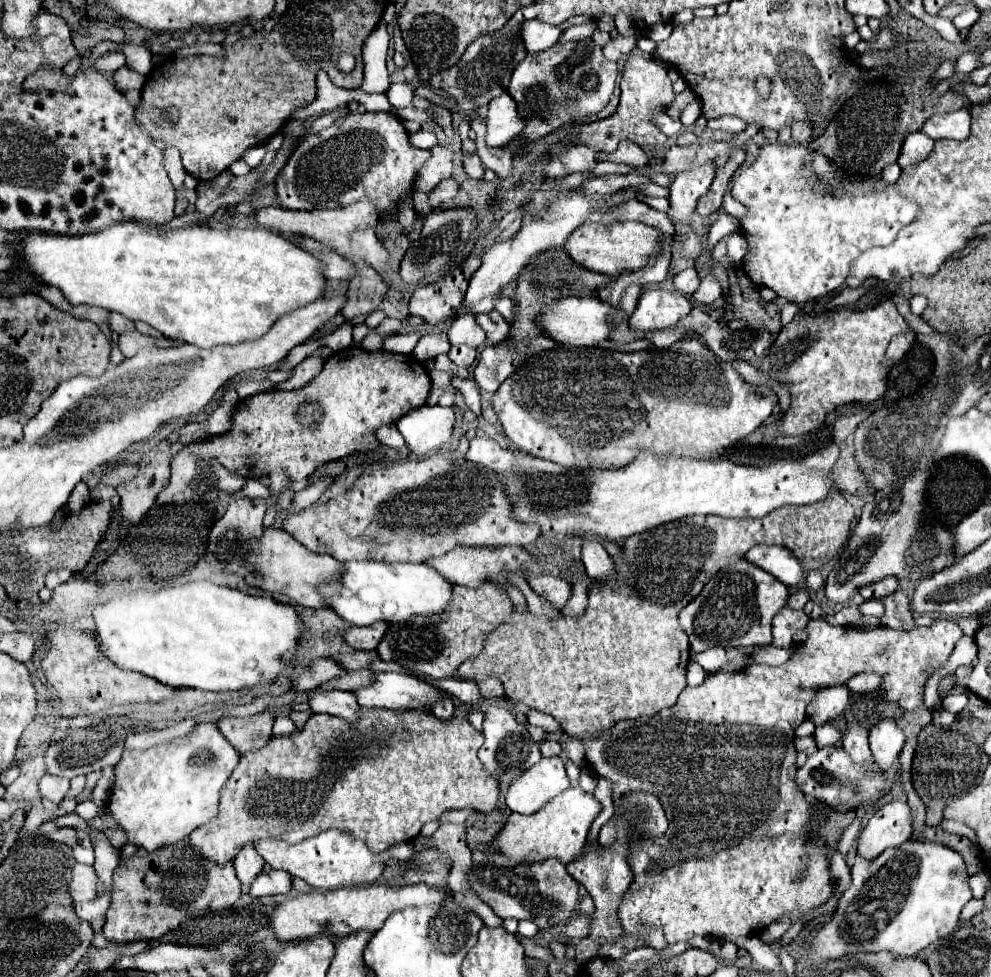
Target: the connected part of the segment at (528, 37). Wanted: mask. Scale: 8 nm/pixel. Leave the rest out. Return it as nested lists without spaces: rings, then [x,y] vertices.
[[[526,20],[522,24],[522,38],[528,52],[540,52],[558,44],[564,28],[556,24],[546,24],[542,20]]]

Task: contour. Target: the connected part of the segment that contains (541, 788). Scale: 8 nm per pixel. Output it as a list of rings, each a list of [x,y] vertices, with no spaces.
[[[542,758],[538,764],[530,766],[514,784],[510,784],[506,794],[506,806],[518,814],[534,814],[552,796],[564,792],[570,780],[564,770],[564,762],[554,758]]]

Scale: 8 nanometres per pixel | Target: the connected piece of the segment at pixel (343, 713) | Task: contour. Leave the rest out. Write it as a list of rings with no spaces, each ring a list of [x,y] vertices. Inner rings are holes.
[[[312,690],[310,694],[310,708],[312,712],[326,712],[344,720],[358,720],[358,702],[352,692],[344,690]]]

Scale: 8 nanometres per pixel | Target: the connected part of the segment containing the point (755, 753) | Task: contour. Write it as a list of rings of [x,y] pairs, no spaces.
[[[810,620],[808,640],[798,644],[794,658],[782,666],[750,664],[744,670],[710,674],[702,686],[684,688],[672,710],[664,710],[648,722],[624,720],[594,738],[578,736],[584,744],[588,766],[598,778],[612,782],[616,810],[624,794],[634,790],[650,792],[658,796],[670,822],[664,836],[630,842],[628,862],[634,880],[616,912],[624,928],[624,938],[600,946],[600,956],[618,960],[626,952],[642,946],[642,940],[636,936],[638,924],[660,928],[670,944],[690,940],[696,934],[730,940],[734,936],[758,934],[772,922],[778,922],[786,912],[822,906],[832,896],[830,864],[824,852],[826,842],[822,840],[820,846],[810,838],[814,808],[796,784],[794,728],[806,720],[806,706],[818,688],[846,684],[862,672],[882,674],[886,700],[898,702],[902,710],[922,708],[928,676],[948,660],[960,638],[962,630],[952,620],[936,620],[932,626],[910,632],[892,628],[860,632],[830,626],[826,620]]]

